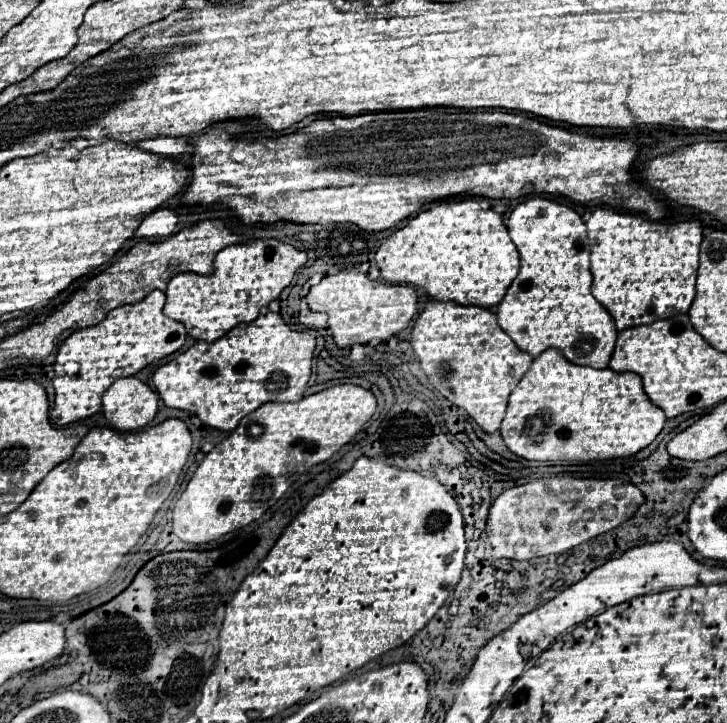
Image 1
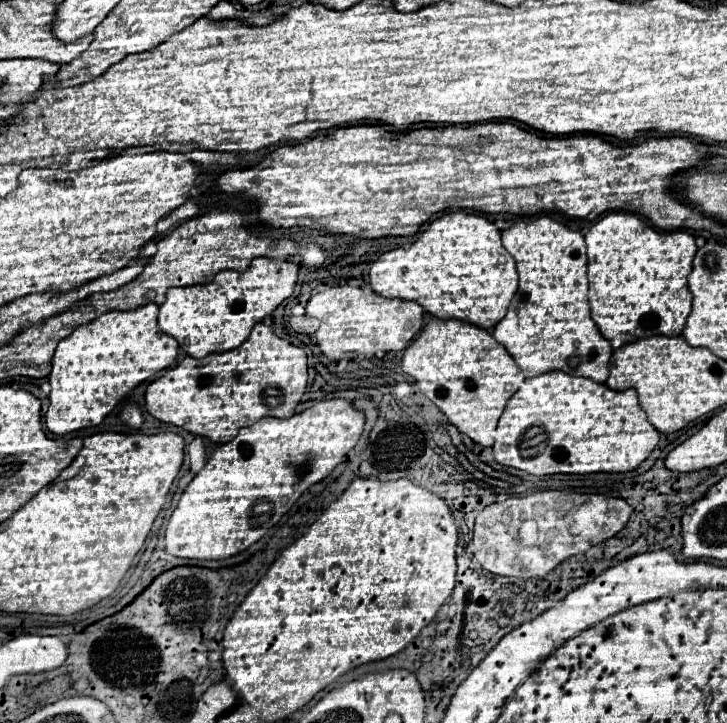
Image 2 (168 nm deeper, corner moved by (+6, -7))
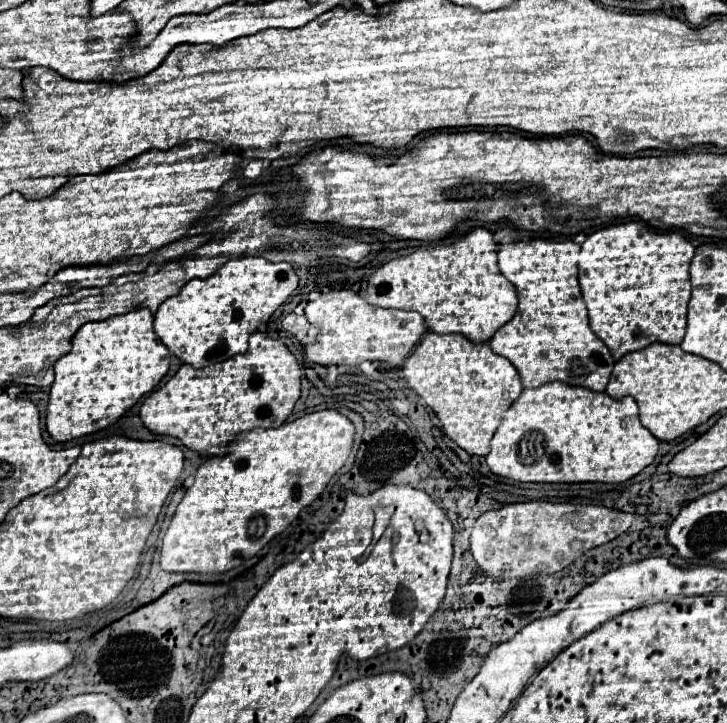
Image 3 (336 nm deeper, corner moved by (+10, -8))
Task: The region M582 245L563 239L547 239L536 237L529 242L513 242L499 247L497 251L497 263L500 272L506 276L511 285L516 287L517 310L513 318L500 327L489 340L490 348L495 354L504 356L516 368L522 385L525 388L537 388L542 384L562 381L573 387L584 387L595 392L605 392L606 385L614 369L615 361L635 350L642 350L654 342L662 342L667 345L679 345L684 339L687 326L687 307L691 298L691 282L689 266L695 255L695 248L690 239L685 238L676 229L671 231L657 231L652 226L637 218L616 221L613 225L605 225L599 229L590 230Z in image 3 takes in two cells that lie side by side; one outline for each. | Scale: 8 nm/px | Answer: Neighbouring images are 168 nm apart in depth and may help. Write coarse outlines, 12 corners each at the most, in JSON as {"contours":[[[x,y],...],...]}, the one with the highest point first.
{"contours":[[[637,218],[590,230],[579,286],[615,361],[682,343],[696,251]],[[581,245],[499,247],[517,310],[489,340],[525,388],[605,392],[591,330]]]}

